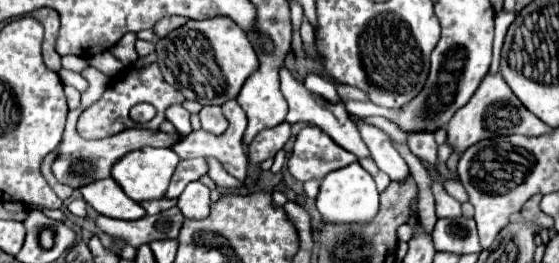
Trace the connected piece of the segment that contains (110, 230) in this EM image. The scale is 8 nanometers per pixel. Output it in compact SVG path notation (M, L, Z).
M178 207L162 211L158 215L146 215L136 221L118 221L112 217L98 215L96 227L112 239L122 239L132 247L152 243L156 239L176 239L182 229L184 217Z

